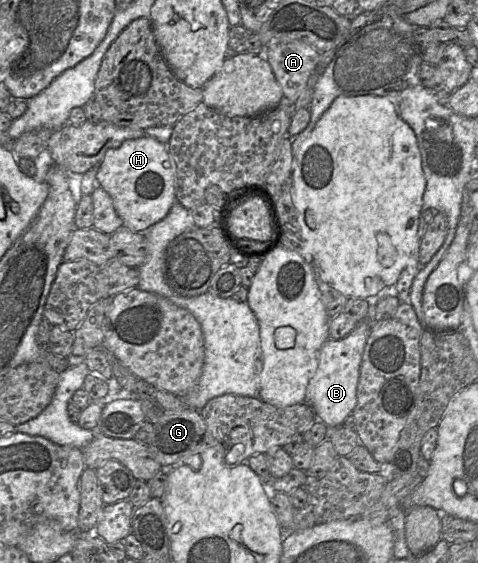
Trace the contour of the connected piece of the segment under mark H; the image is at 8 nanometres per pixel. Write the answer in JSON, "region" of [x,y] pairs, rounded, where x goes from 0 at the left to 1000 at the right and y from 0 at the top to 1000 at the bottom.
{"region":[[[310,242],[264,249],[249,261],[224,266],[201,297],[201,320],[232,350],[257,401],[278,412],[308,414],[368,359],[368,295],[349,256]]]}

